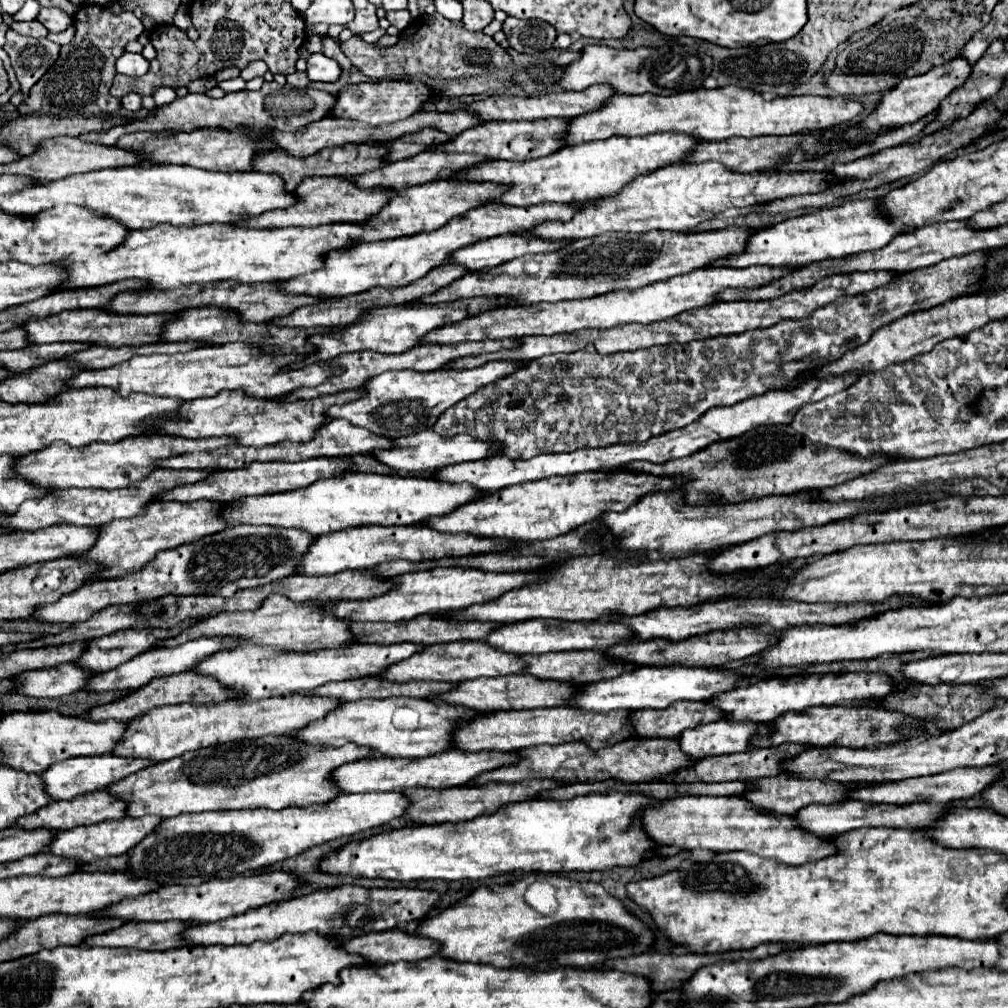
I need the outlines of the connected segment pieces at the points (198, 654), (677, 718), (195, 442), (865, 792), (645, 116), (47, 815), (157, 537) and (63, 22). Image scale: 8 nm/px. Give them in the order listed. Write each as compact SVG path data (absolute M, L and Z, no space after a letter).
M200 637L194 641L186 641L182 645L174 645L174 647L158 647L154 651L146 651L142 655L136 655L134 659L126 661L124 665L106 671L106 673L98 673L90 679L88 691L136 691L144 685L148 685L152 679L156 677L166 677L172 673L182 673L182 671L190 671L196 663L200 663L200 659L208 659L208 655L214 655L216 651L224 651L224 649L236 649L240 645L240 639L212 639L212 637Z
M678 701L668 709L634 711L632 725L638 737L678 737L682 731L710 721L718 721L724 715L716 707L698 701Z
M138 435L126 437L116 443L90 443L84 447L68 447L66 443L52 443L50 447L28 453L16 463L16 471L32 479L34 485L70 489L70 487L94 487L94 489L120 489L128 487L156 469L156 461L170 459L182 453L194 451L214 451L218 447L236 445L232 437L208 437L208 439L188 439L178 435Z
M988 765L982 769L956 769L956 771L946 771L940 775L932 775L932 777L916 777L916 779L902 779L900 783L872 783L868 787L860 787L860 789L852 789L850 791L850 799L862 799L862 801L870 801L870 803L914 803L914 801L936 801L936 803L948 803L954 799L968 799L974 795L980 795L980 791L984 791L984 787L988 787L988 783L992 783L992 779L996 779L996 775L1000 775L1000 765Z
M718 87L718 89L694 89L676 93L670 97L658 97L652 93L644 95L614 95L604 107L584 113L570 121L568 125L568 145L574 143L586 143L586 141L598 141L608 139L614 135L622 137L636 137L636 135L650 135L650 133L662 133L662 131L676 131L676 133L688 133L694 137L700 137L704 141L722 141L734 135L740 137L758 137L758 135L790 135L790 133L810 133L810 131L822 131L832 127L848 125L860 111L862 103L848 97L820 97L820 95L798 95L798 97L774 97L766 101L758 91L748 91L748 87Z
M94 791L72 801L54 801L40 811L18 819L18 827L22 829L54 829L66 831L80 825L92 825L106 819L122 819L124 803L120 799L112 799L108 791Z
M156 501L148 505L144 515L130 517L130 519L118 519L108 525L100 527L100 535L96 541L96 547L82 555L82 559L94 561L102 567L102 571L96 575L98 579L114 579L132 571L140 571L144 563L150 563L156 553L192 543L194 539L202 539L204 535L214 535L224 529L224 523L216 519L216 511L220 507L226 507L224 503L212 503L212 501L196 501L196 503L168 503L168 501Z
M52 7L52 9L40 9L40 13L38 13L36 19L38 19L48 31L52 31L52 33L64 31L64 29L68 29L68 27L74 23L72 17L68 17L64 11L60 11L60 9L56 9L56 7Z

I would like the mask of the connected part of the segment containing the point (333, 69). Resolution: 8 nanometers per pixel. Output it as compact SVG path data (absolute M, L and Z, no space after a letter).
M314 53L308 57L308 77L310 81L326 81L332 83L340 77L342 69L334 59L328 59L322 53Z

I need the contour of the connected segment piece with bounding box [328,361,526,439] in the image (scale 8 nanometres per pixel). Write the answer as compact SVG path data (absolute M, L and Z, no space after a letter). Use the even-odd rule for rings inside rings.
M490 361L486 365L474 367L474 369L442 369L442 371L388 371L382 373L374 379L370 379L364 389L368 391L366 397L346 403L346 405L334 405L328 409L328 417L330 419L346 419L352 425L358 427L366 427L372 429L378 435L388 435L388 437L400 437L400 435L414 435L416 431L424 431L424 429L432 429L432 425L436 423L436 419L452 405L456 405L458 401L466 399L468 395L472 395L474 391L478 391L480 387L486 387L488 383L494 383L496 379L504 379L504 375L512 375L512 371L526 367L526 361Z

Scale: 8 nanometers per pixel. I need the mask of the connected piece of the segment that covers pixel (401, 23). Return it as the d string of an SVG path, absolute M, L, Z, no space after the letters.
M404 9L404 11L390 11L390 13L386 13L386 19L396 27L396 29L406 29L408 27L408 23L412 21L412 15L410 15L410 11L408 9Z

